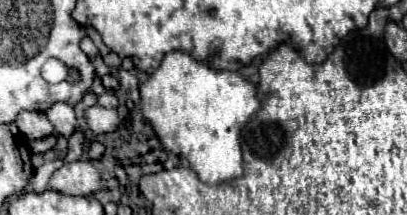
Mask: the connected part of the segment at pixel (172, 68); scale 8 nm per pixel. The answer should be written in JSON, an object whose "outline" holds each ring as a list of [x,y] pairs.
{"outline":[[[171,51],[159,69],[141,85],[139,111],[153,127],[165,151],[189,161],[189,167],[205,183],[217,185],[241,177],[244,172],[239,133],[257,113],[257,89],[239,73],[215,71],[191,55]]]}

